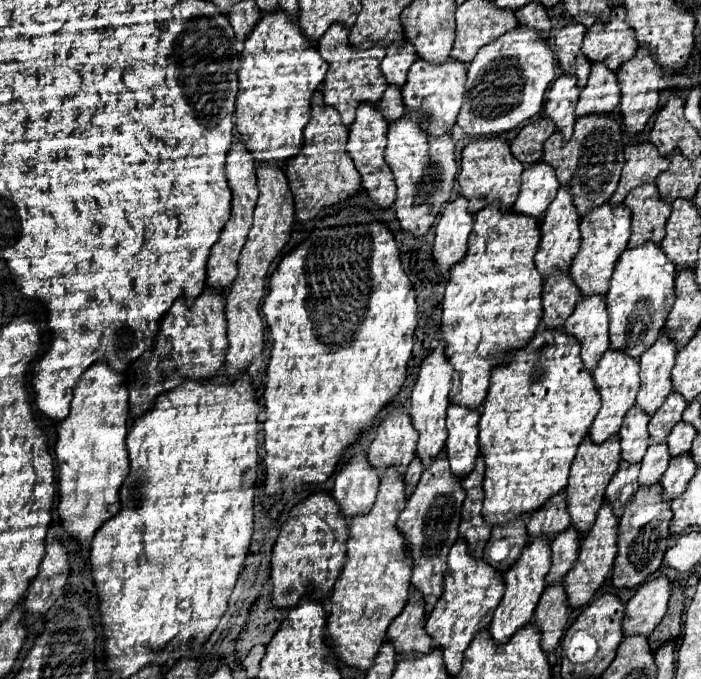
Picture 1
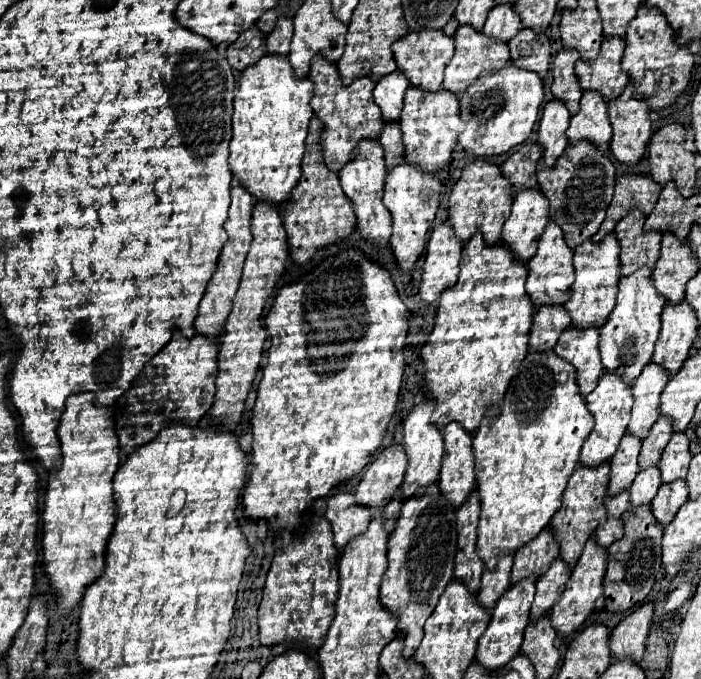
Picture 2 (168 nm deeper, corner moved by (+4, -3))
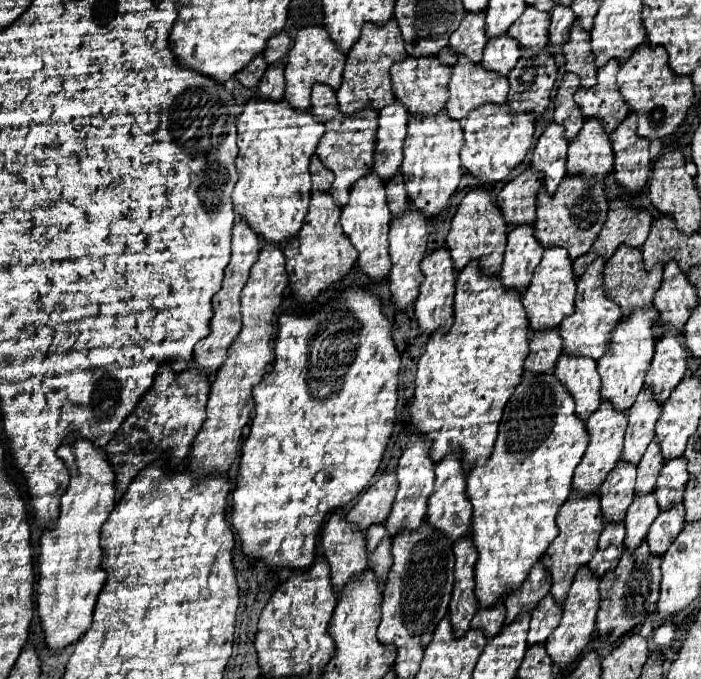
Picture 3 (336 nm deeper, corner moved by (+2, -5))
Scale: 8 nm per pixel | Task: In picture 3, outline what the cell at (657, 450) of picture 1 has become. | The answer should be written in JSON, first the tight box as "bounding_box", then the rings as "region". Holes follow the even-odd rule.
{"bounding_box":[624,493,660,549],"region":[[[644,493],[644,495],[636,495],[632,505],[628,507],[626,513],[626,541],[624,545],[628,549],[636,549],[640,545],[640,541],[646,537],[650,523],[656,519],[656,515],[660,513],[658,501],[654,497],[654,493]]]}

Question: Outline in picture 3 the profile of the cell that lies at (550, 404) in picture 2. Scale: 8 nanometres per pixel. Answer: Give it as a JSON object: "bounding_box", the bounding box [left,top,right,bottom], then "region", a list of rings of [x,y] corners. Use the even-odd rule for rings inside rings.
{"bounding_box":[466,371,590,607],"region":[[[526,371],[504,407],[492,455],[484,465],[472,467],[466,477],[466,493],[474,507],[472,539],[480,555],[476,563],[476,597],[480,607],[492,607],[502,595],[510,593],[510,589],[522,585],[532,565],[544,555],[550,541],[558,535],[554,519],[562,503],[572,493],[572,475],[588,447],[588,439],[590,435],[584,421],[574,413],[572,393],[554,377],[554,373]]]}

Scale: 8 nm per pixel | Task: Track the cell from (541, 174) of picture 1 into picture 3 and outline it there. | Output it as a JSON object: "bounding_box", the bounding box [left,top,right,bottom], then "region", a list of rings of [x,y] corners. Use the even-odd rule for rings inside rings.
{"bounding_box":[500,225,544,291],"region":[[[516,225],[508,233],[508,245],[504,253],[504,265],[500,271],[500,279],[506,287],[514,287],[524,291],[530,283],[534,269],[542,259],[544,247],[534,237],[534,225]]]}

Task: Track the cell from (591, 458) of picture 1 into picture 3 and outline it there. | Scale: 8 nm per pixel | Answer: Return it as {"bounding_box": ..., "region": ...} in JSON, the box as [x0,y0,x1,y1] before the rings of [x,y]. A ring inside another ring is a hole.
{"bounding_box":[542,493,604,603],"region":[[[572,493],[570,499],[562,505],[558,517],[556,517],[556,525],[558,525],[558,537],[550,543],[550,547],[546,549],[542,563],[548,569],[548,573],[552,575],[552,589],[550,593],[554,595],[554,599],[558,603],[564,603],[566,593],[572,585],[572,579],[576,575],[576,571],[582,565],[588,565],[588,561],[592,559],[594,551],[598,549],[598,537],[604,529],[604,515],[600,511],[600,497],[598,495],[580,495],[580,493]]]}

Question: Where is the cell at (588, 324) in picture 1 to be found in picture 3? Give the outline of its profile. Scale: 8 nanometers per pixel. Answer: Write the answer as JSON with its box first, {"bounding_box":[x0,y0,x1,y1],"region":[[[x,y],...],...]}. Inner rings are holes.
{"bounding_box":[554,355,600,421],"region":[[[560,355],[554,375],[570,389],[576,401],[576,413],[586,421],[594,409],[600,405],[600,375],[596,371],[596,361],[592,357],[572,357]]]}

